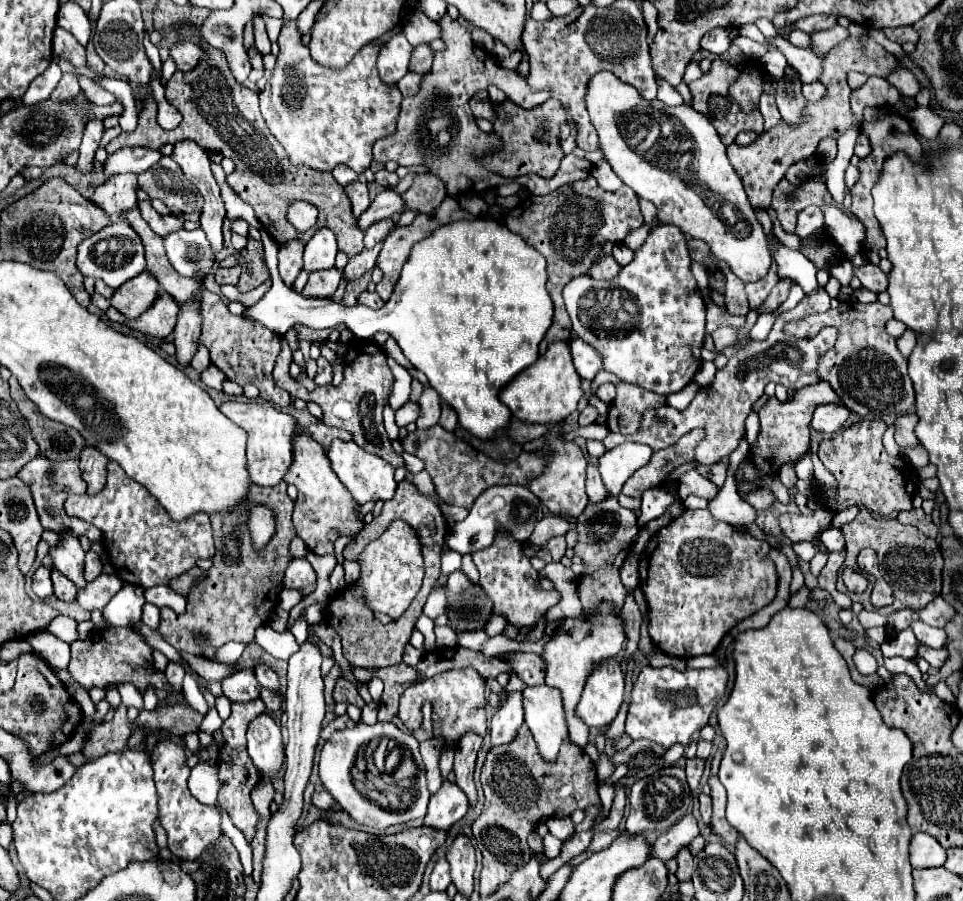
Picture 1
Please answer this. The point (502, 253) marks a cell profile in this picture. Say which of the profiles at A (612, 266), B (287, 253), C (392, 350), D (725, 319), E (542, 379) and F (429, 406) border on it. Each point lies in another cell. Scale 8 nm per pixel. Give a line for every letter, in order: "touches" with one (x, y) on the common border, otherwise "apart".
A: apart
B: touches (282, 279)
C: touches (403, 352)
D: apart
E: touches (509, 382)
F: touches (437, 393)

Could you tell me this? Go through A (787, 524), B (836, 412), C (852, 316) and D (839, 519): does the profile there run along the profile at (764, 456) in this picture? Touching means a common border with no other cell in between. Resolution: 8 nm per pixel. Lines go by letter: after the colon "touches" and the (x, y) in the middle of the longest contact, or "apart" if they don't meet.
A: apart
B: touches (820, 405)
C: touches (833, 389)
D: apart

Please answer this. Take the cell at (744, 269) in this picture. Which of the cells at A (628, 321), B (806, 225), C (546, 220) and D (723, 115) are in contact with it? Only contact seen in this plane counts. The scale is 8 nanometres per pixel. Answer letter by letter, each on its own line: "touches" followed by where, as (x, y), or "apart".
A: touches (676, 226)
B: apart
C: touches (631, 190)
D: touches (711, 125)

